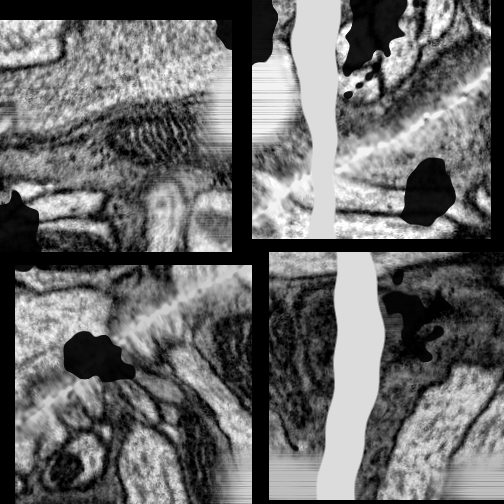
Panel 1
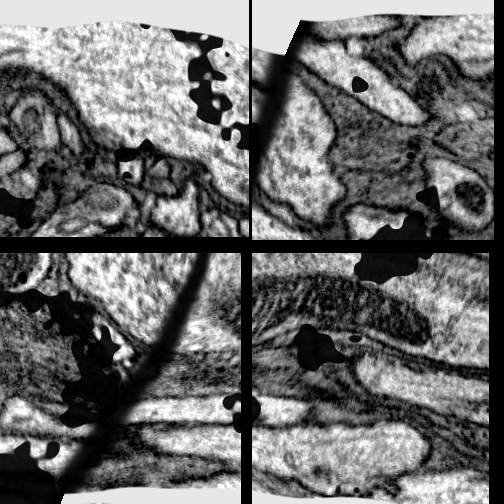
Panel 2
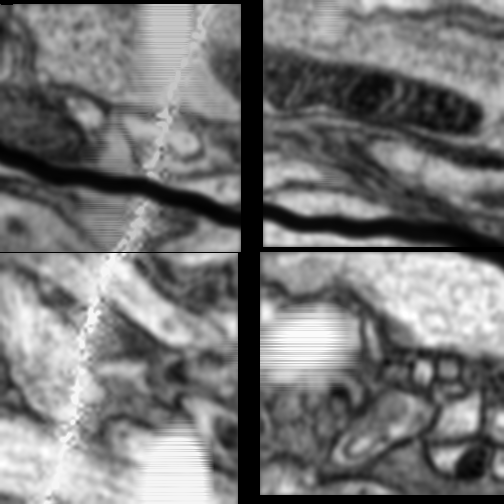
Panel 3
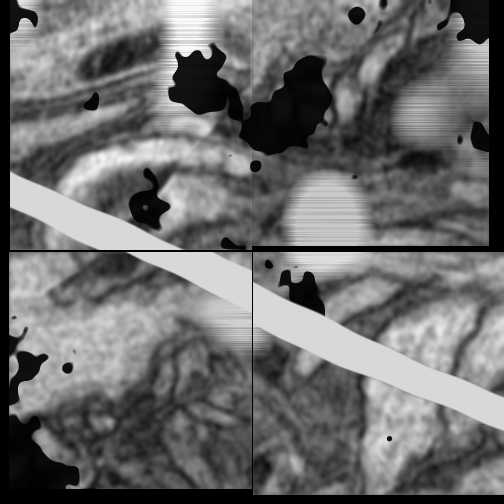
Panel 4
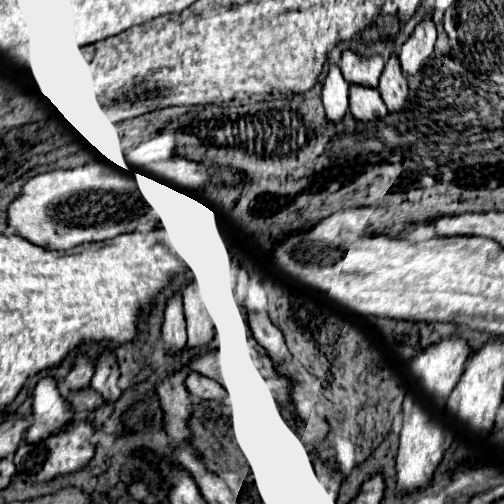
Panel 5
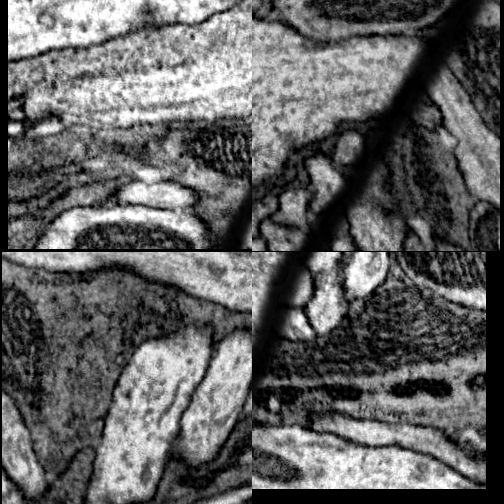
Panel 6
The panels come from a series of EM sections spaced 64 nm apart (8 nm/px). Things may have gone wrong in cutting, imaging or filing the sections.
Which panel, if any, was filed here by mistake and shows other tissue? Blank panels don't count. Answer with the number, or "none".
none

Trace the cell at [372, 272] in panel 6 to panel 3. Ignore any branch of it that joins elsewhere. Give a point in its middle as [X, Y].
[86, 113]

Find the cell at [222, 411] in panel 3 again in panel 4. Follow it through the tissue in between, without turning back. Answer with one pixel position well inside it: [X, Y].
[262, 486]

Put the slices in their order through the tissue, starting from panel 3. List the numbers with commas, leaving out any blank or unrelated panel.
3, 2, 4, 5, 6, 1

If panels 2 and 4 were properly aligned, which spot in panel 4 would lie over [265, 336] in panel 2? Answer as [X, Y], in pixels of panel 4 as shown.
[244, 66]

